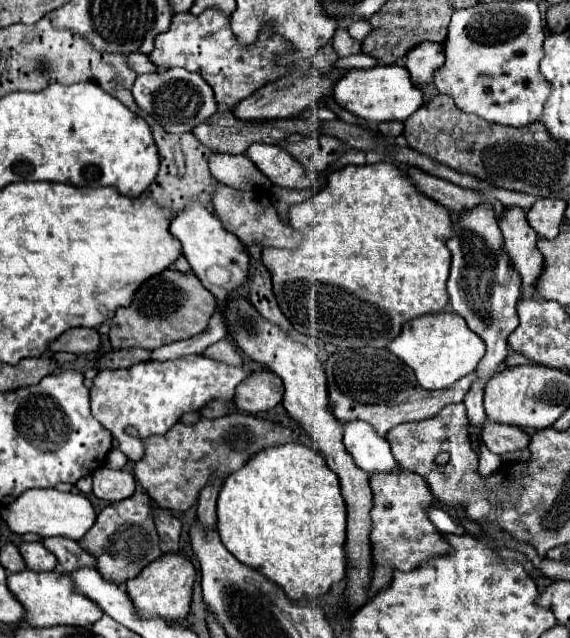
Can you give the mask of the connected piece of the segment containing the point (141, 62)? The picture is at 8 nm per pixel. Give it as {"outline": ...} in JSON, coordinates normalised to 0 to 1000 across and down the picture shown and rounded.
{"outline":[[[237,82],[237,85],[226,85],[226,103],[240,113],[240,116],[254,116],[254,113],[272,113],[275,103],[261,94],[258,85],[247,85],[247,82]]]}

